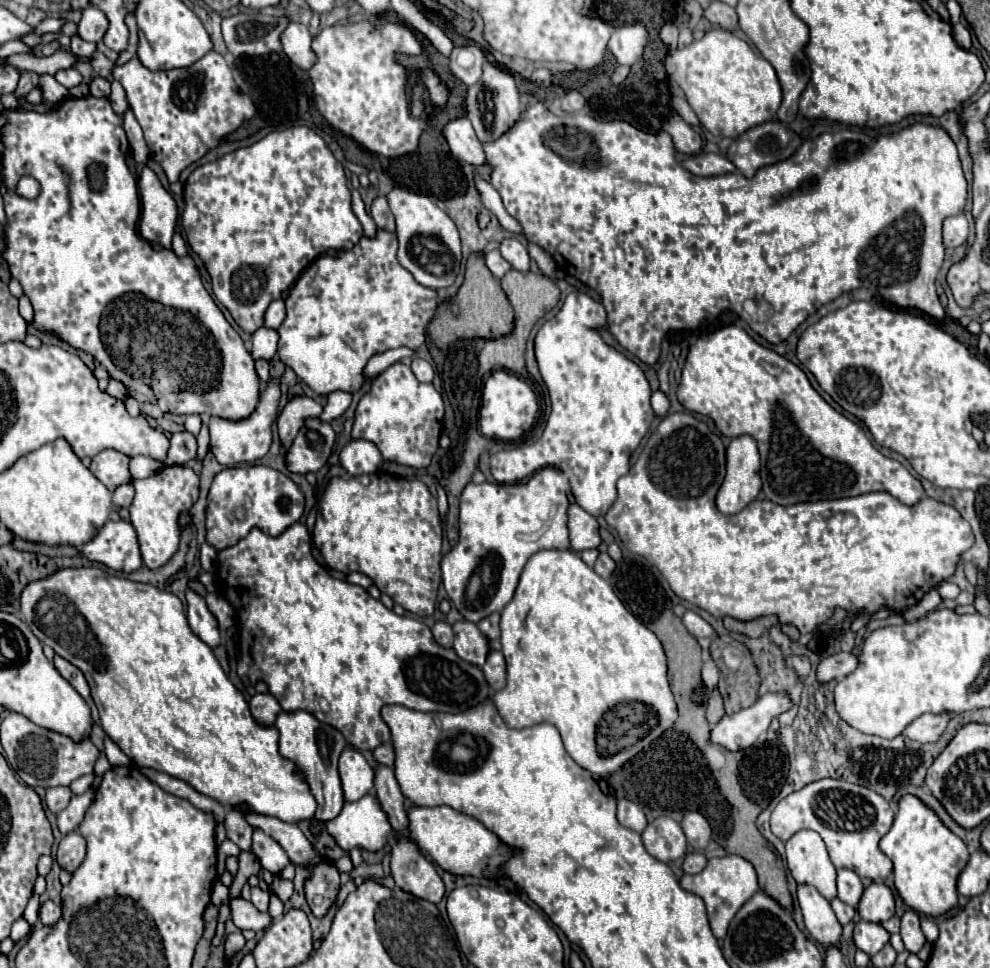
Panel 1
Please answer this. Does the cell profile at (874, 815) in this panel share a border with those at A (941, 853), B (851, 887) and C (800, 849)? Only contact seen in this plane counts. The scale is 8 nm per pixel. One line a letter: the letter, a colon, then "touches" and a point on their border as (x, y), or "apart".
A: touches (882, 837)
B: touches (853, 871)
C: touches (821, 839)

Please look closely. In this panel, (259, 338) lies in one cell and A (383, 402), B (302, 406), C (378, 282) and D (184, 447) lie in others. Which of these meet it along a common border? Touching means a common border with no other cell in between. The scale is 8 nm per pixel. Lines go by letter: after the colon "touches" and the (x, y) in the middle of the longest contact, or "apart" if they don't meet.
A: apart
B: apart
C: touches (277, 343)
D: apart

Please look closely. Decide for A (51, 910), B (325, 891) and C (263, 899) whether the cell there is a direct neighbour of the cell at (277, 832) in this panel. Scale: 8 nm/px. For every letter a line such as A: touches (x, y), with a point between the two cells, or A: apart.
A: apart
B: touches (316, 862)
C: apart

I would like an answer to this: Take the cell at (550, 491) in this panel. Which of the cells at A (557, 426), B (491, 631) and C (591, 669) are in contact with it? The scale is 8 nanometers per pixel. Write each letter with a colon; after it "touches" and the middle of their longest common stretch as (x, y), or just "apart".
A: touches (558, 470)
B: touches (489, 615)
C: touches (523, 568)

